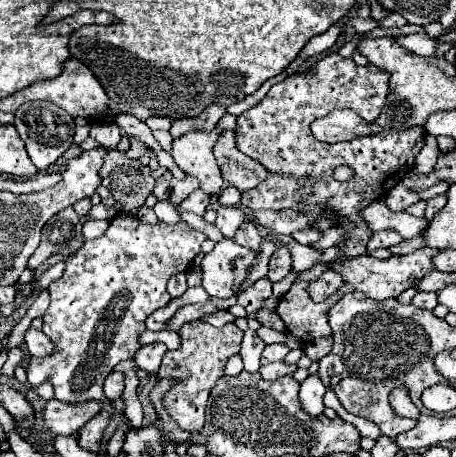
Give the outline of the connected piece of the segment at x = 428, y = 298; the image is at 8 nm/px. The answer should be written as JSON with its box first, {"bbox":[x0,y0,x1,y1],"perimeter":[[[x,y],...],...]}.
{"bbox":[411,293,437,309],"perimeter":[[[417,293],[411,301],[411,305],[419,309],[433,309],[437,305],[437,295],[435,293]]]}

